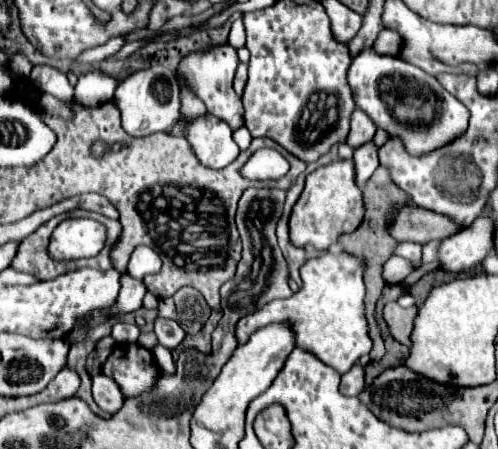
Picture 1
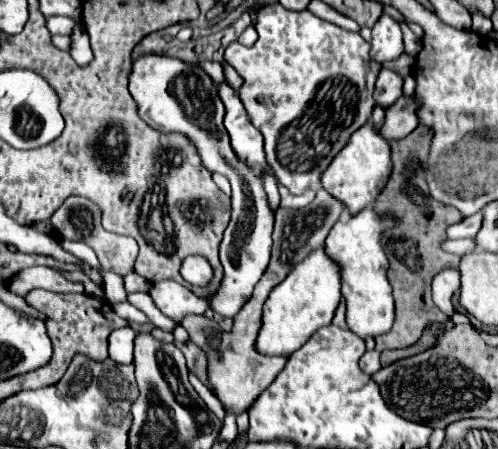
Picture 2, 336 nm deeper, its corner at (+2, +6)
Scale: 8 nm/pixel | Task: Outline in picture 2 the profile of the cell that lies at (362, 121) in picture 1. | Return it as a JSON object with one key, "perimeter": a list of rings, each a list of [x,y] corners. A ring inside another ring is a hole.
{"perimeter":[[[382,68],[380,74],[378,74],[378,80],[376,80],[376,90],[374,90],[376,106],[388,108],[400,96],[402,96],[402,78],[396,72],[392,72],[388,68]]]}

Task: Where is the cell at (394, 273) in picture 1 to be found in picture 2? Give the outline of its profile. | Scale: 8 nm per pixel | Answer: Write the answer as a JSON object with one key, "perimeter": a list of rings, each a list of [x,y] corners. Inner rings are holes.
{"perimeter":[[[482,212],[470,216],[470,218],[464,218],[458,224],[448,226],[446,234],[448,234],[448,238],[474,238],[476,232],[480,230],[480,222],[482,222]]]}

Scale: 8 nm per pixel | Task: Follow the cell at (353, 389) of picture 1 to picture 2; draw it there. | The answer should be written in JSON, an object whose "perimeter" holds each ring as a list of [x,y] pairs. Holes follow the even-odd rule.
{"perimeter":[[[376,350],[364,352],[364,356],[360,358],[360,370],[364,370],[366,374],[374,374],[376,370],[380,370],[380,354]]]}

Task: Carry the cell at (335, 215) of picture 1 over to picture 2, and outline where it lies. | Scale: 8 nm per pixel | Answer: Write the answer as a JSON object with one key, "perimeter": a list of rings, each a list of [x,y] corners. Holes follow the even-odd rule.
{"perimeter":[[[364,124],[360,130],[352,134],[348,146],[344,146],[344,150],[332,160],[332,166],[328,166],[320,182],[322,188],[328,190],[328,194],[334,194],[334,198],[350,210],[350,214],[358,214],[378,198],[378,194],[386,186],[390,170],[390,144],[378,136],[372,124]]]}

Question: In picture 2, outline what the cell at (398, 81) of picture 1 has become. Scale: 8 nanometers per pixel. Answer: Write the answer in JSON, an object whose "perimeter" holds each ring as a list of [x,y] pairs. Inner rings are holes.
{"perimeter":[[[382,14],[380,20],[376,22],[376,26],[372,28],[370,44],[372,44],[370,54],[372,54],[372,58],[376,58],[376,62],[384,64],[388,60],[396,60],[404,52],[402,32],[400,32],[398,22],[394,18],[390,18],[388,14]]]}

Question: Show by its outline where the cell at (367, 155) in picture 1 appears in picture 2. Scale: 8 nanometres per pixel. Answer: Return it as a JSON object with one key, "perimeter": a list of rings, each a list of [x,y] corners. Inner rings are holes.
{"perimeter":[[[400,96],[398,102],[394,102],[384,116],[380,130],[380,136],[384,136],[384,140],[400,140],[404,136],[408,136],[416,126],[418,126],[418,118],[416,118],[416,100],[414,96]]]}

